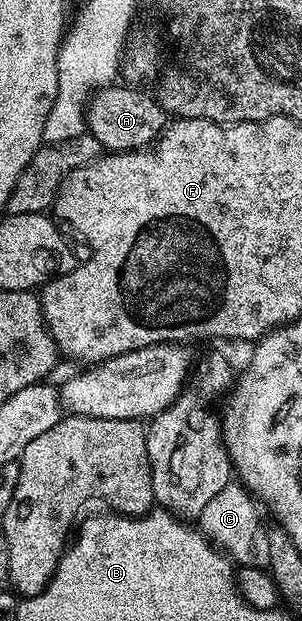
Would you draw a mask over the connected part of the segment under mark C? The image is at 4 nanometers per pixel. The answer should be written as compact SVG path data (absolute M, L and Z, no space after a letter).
M231 480L203 508L199 519L199 529L214 546L225 551L238 567L268 567L271 548L267 540L266 523L261 523L258 503L240 481Z

